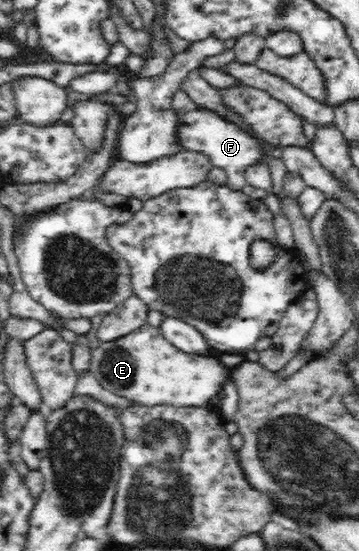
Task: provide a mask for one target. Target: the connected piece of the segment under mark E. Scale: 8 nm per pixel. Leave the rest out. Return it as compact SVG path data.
M148 324L111 342L94 343L89 367L103 389L141 406L208 406L209 399L221 396L231 372L216 358L182 352L166 340L160 327Z

